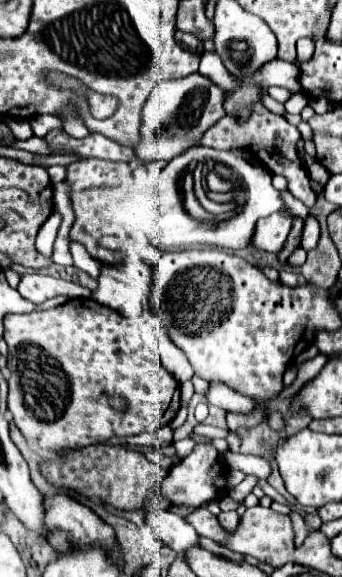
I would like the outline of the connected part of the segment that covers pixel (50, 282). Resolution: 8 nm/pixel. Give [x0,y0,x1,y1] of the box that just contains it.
[17,273,93,303]

